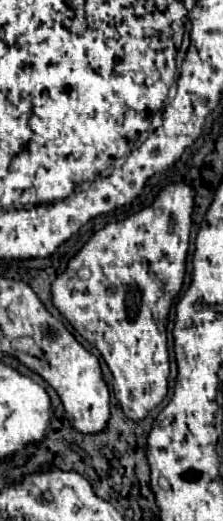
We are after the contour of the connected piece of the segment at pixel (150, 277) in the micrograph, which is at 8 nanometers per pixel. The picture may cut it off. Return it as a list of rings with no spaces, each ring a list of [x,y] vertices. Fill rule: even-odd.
[[[171,183],[163,187],[149,207],[127,217],[125,221],[109,223],[97,231],[67,263],[65,273],[51,283],[53,305],[71,323],[71,327],[103,355],[115,379],[115,397],[123,413],[133,421],[143,419],[167,395],[169,353],[167,335],[161,333],[161,327],[167,325],[171,303],[183,285],[195,195],[197,189],[191,183]]]

